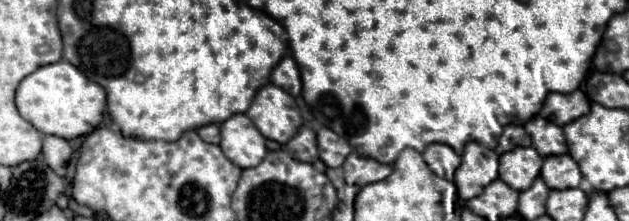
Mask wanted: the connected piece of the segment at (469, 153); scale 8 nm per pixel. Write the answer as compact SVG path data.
M469 142L461 156L461 166L455 170L455 186L457 194L463 200L471 200L471 196L479 196L491 180L497 178L499 156L495 150L489 150L477 142Z

